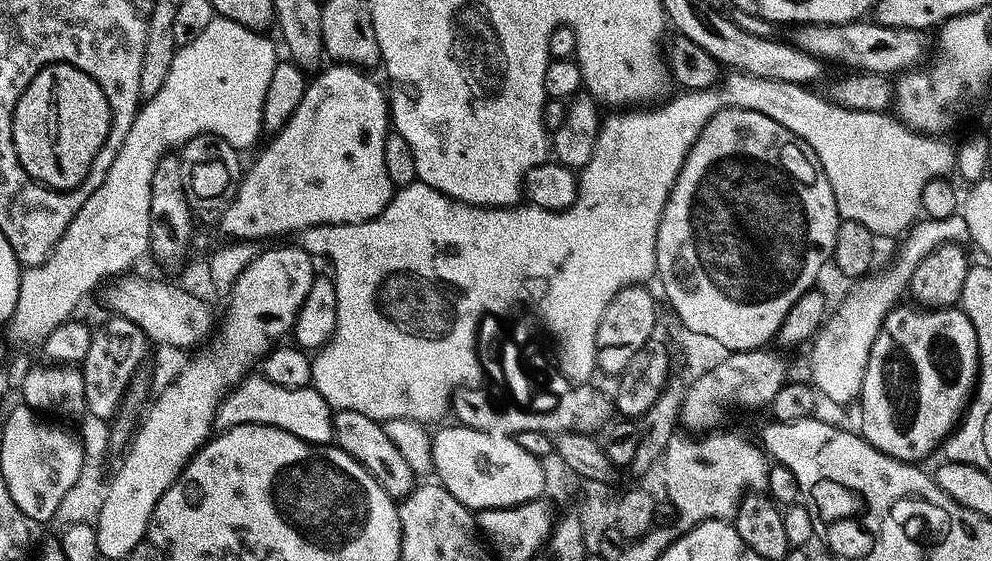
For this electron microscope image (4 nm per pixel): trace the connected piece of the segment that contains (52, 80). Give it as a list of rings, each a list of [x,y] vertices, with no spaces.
[[[69,64],[44,68],[15,107],[14,142],[19,161],[32,180],[58,194],[80,188],[111,129],[112,111],[105,92],[88,74]]]

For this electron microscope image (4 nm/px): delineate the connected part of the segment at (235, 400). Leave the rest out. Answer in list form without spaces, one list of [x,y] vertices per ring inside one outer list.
[[[252,374],[225,396],[224,403],[220,405],[216,415],[215,427],[227,430],[251,424],[270,426],[286,430],[286,434],[294,434],[294,438],[302,438],[311,444],[328,446],[336,436],[335,422],[334,409],[315,387],[286,390],[282,386],[274,386],[274,382],[265,380],[263,375]]]

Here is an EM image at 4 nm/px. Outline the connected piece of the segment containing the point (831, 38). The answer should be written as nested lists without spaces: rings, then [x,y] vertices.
[[[853,22],[850,24],[809,24],[795,29],[795,48],[824,61],[825,65],[845,64],[857,73],[895,77],[915,69],[924,56],[924,47],[930,38],[928,32],[894,30],[875,22]]]

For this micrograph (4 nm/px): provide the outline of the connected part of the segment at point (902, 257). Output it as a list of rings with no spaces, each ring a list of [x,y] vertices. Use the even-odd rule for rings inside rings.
[[[962,214],[952,216],[950,219],[929,220],[926,218],[917,221],[901,241],[903,244],[898,252],[897,260],[885,272],[869,274],[851,285],[852,293],[848,296],[848,312],[852,315],[852,328],[847,328],[844,325],[844,316],[842,313],[834,313],[833,311],[824,321],[823,328],[815,336],[814,343],[810,348],[812,349],[812,377],[810,377],[810,380],[817,393],[823,399],[825,396],[832,404],[850,404],[852,402],[854,404],[856,401],[859,401],[860,393],[864,391],[864,375],[868,369],[874,342],[884,328],[884,323],[889,312],[901,303],[900,295],[905,295],[909,291],[912,275],[918,270],[918,266],[939,247],[945,244],[963,245],[970,239],[969,226],[967,226]]]

